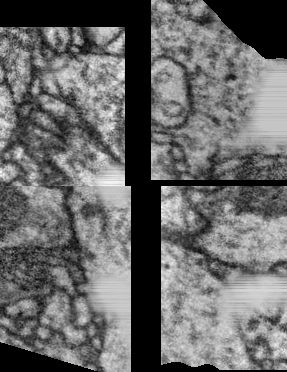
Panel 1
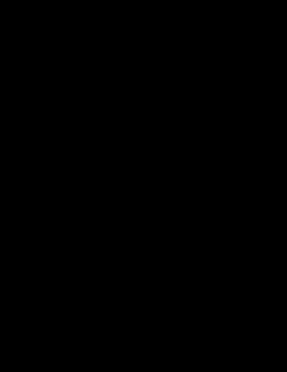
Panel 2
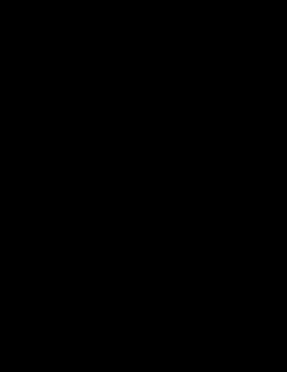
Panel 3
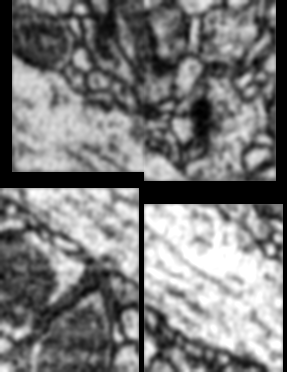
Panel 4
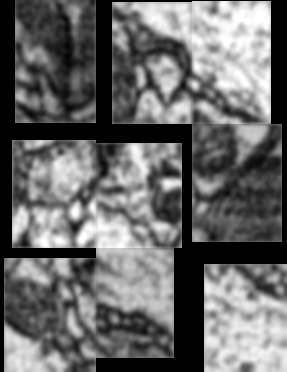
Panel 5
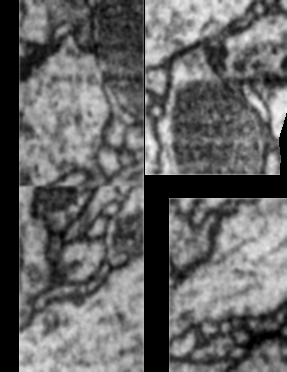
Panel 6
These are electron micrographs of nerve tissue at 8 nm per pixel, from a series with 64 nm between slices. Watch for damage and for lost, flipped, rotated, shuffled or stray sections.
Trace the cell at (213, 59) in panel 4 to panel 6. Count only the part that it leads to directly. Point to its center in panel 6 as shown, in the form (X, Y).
(47, 3)

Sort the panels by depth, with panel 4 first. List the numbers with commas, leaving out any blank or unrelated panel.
4, 5, 6, 1

